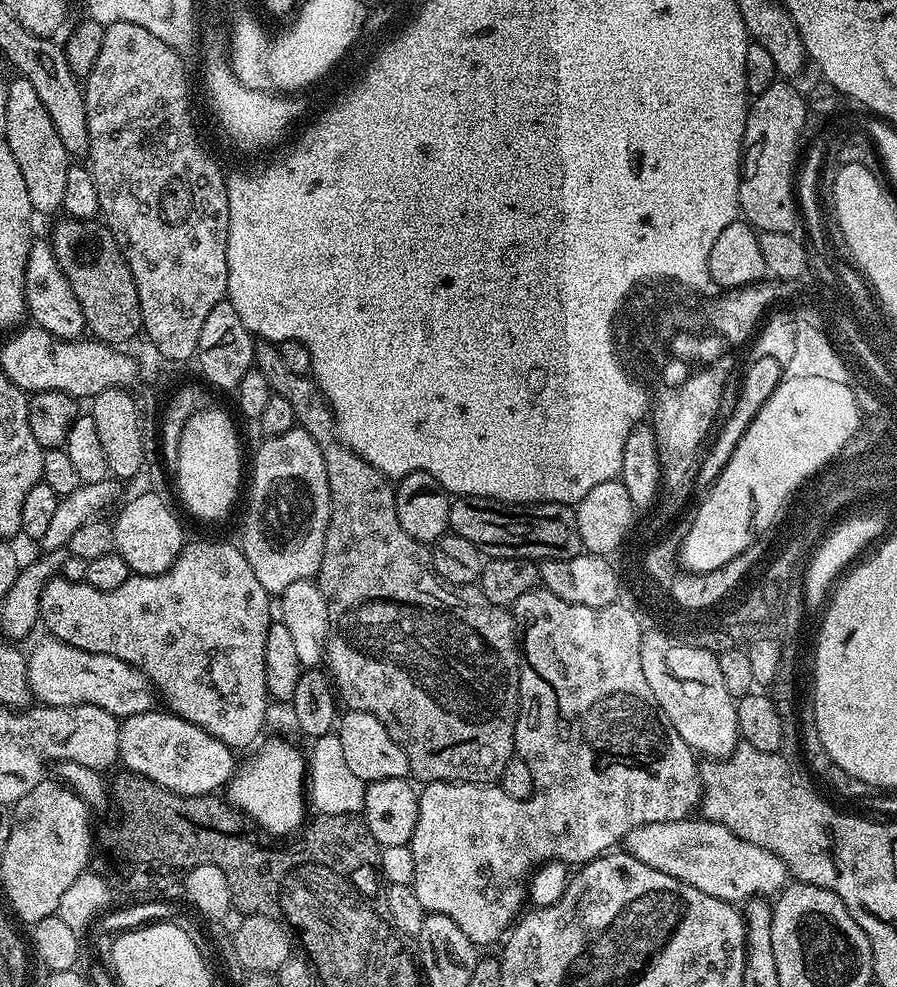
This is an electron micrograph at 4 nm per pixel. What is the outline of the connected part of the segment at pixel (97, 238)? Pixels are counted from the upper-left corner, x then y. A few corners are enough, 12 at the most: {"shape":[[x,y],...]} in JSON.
{"shape":[[99,219],[50,243],[87,331],[124,346],[144,326],[134,274]]}

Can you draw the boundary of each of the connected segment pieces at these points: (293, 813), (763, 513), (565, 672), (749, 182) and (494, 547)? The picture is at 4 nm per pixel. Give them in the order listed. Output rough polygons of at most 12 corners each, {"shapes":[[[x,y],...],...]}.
{"shapes":[[[263,744],[232,773],[233,809],[276,831],[300,819],[306,756]],[[836,379],[780,381],[678,555],[718,570],[856,428]],[[510,605],[527,800],[423,785],[412,884],[477,946],[532,873],[698,808],[606,612]],[[777,82],[749,103],[740,210],[798,228],[796,136],[808,102]],[[457,496],[448,527],[488,558],[582,551],[571,504]]]}

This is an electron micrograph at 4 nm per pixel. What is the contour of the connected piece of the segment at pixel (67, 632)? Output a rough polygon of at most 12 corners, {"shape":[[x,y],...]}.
{"shape":[[192,540],[118,590],[53,578],[47,635],[133,664],[233,750],[261,739],[270,594]]}

